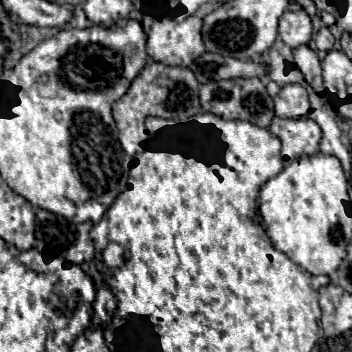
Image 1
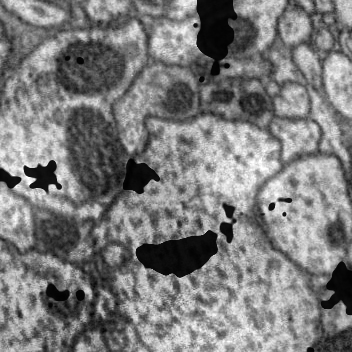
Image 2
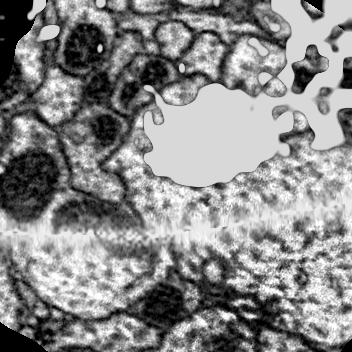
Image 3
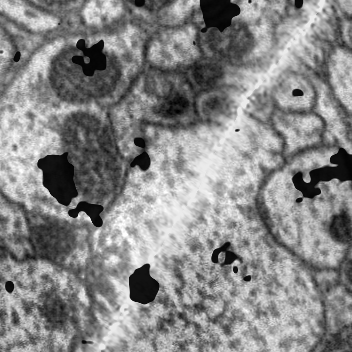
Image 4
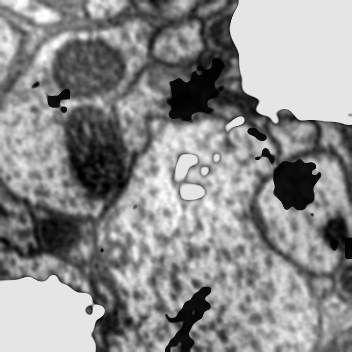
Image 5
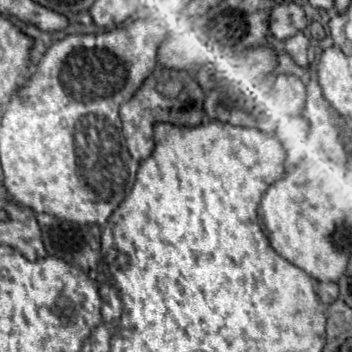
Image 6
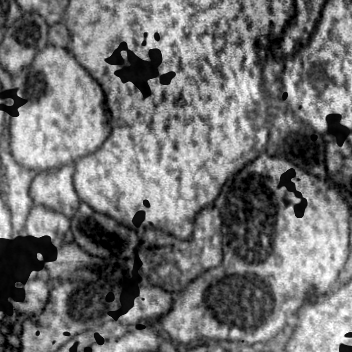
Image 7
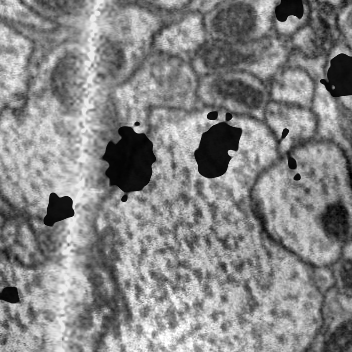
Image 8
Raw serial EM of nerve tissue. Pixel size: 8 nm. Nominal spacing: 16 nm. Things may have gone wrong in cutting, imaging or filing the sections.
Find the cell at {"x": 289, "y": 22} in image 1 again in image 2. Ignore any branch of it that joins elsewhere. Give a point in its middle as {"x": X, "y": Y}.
{"x": 294, "y": 27}

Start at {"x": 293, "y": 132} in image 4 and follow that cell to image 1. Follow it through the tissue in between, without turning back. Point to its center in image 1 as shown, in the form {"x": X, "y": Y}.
{"x": 299, "y": 137}

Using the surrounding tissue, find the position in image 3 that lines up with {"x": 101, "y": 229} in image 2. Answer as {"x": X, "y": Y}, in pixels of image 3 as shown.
{"x": 185, "y": 267}

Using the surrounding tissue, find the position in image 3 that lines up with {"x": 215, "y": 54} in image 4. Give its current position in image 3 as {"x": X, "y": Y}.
{"x": 88, "y": 66}

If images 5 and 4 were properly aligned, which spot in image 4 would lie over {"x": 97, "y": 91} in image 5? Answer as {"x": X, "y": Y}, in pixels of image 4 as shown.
{"x": 93, "y": 97}

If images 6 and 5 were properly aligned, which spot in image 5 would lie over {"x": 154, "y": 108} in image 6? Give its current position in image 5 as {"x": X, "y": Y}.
{"x": 148, "y": 102}

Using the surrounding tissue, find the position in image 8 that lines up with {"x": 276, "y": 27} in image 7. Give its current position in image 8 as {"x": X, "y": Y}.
{"x": 112, "y": 333}

